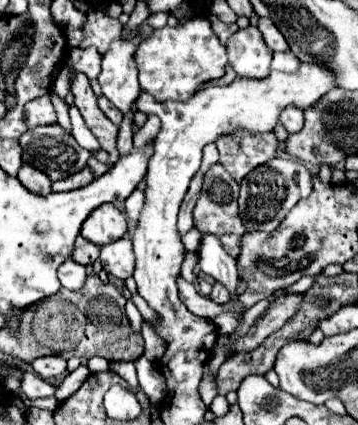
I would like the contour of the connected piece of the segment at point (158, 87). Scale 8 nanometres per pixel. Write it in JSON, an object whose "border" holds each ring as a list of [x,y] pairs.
{"border":[[[193,17],[185,25],[163,27],[151,39],[141,41],[135,53],[141,89],[155,97],[155,101],[187,101],[205,81],[225,75],[227,49],[219,43],[209,21]]]}

